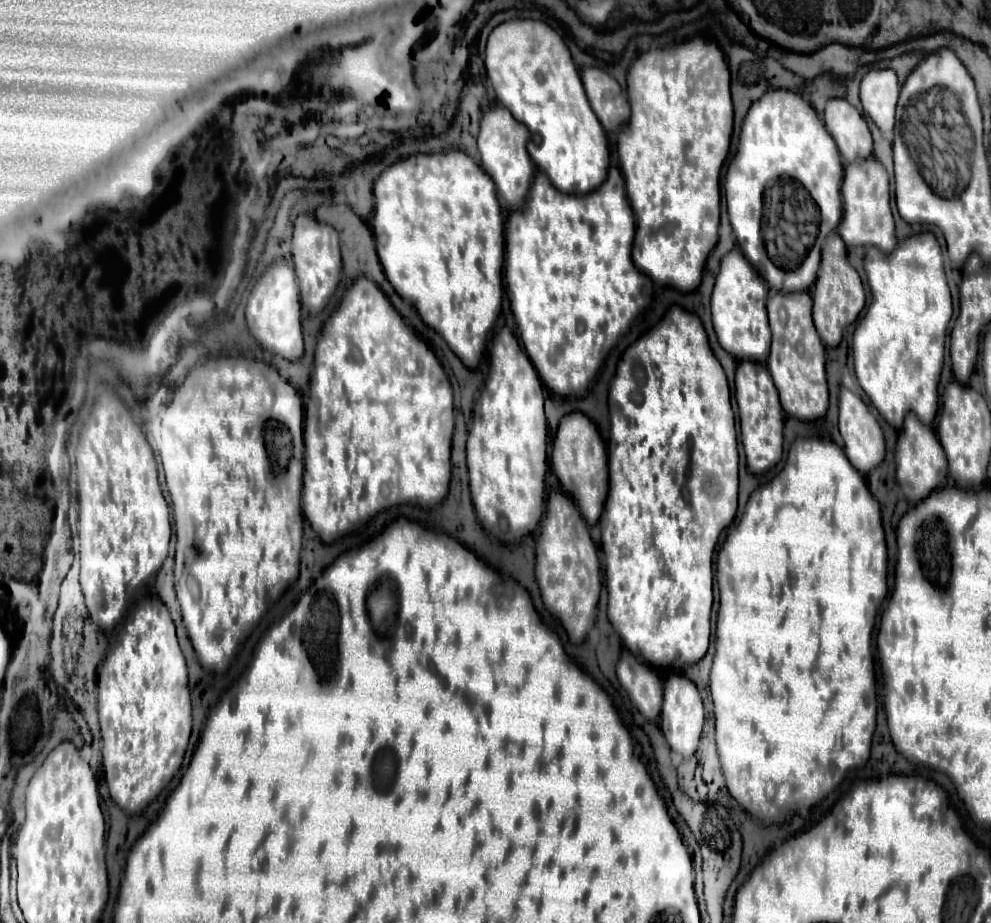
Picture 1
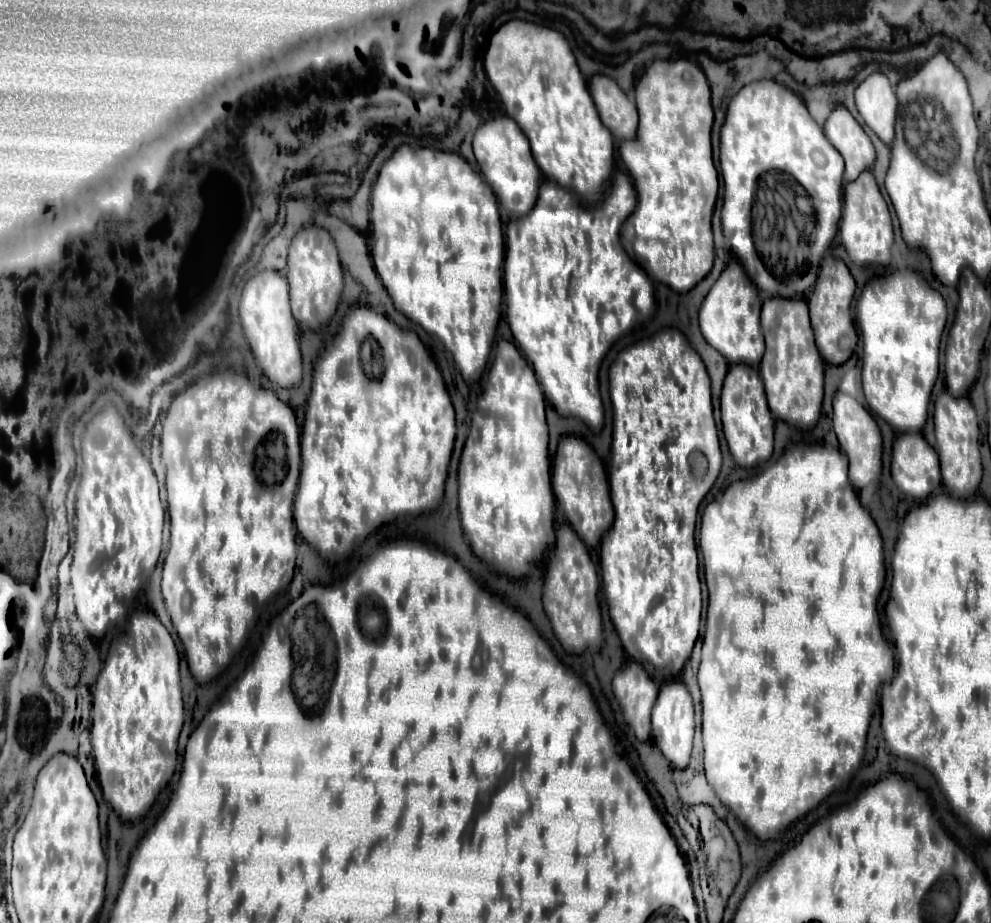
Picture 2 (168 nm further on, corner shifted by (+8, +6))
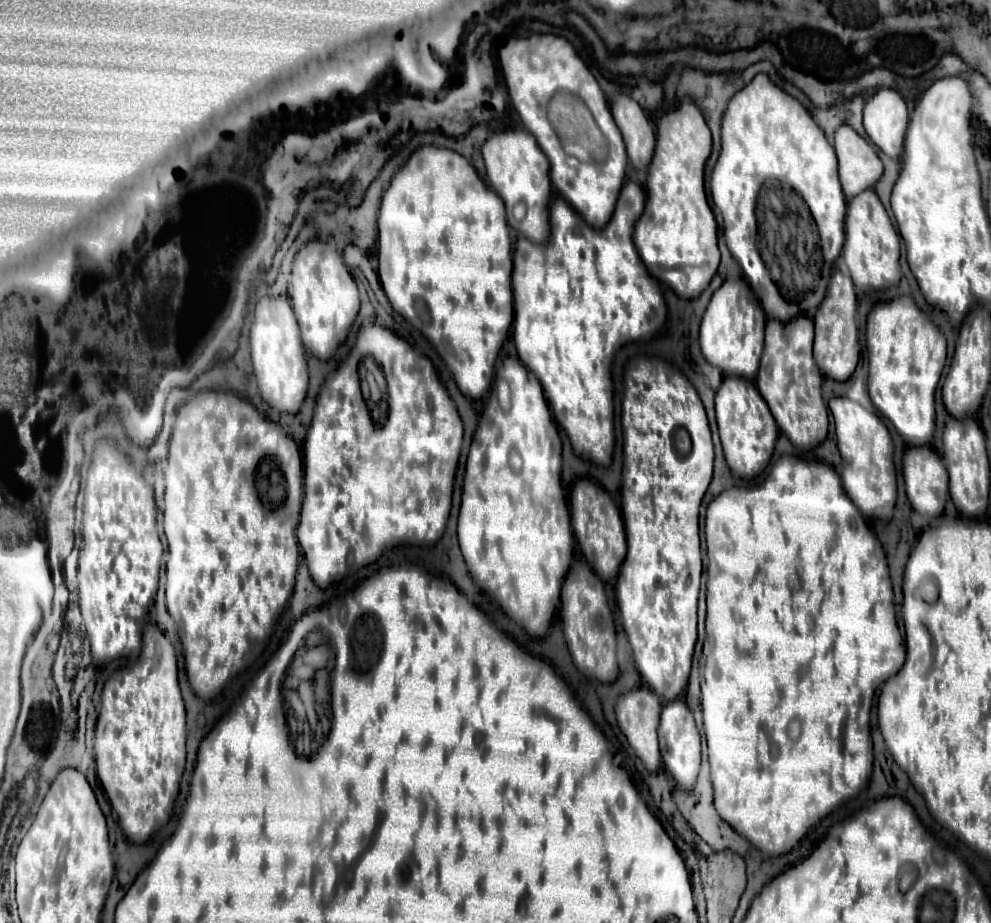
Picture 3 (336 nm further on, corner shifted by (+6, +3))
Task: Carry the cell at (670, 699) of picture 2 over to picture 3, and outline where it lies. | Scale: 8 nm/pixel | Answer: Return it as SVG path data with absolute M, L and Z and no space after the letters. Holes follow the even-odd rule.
M682 697L664 703L660 725L658 725L658 739L660 739L660 753L664 769L674 777L676 785L682 789L690 789L698 777L700 769L700 735L692 717L692 711L688 709L686 701Z

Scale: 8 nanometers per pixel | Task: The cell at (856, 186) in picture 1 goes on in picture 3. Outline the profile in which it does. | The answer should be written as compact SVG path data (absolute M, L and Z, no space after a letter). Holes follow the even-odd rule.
M874 189L862 191L858 197L848 201L846 213L846 243L844 243L844 261L850 269L854 285L860 289L882 289L896 285L900 281L900 239L892 227L892 221L878 199Z

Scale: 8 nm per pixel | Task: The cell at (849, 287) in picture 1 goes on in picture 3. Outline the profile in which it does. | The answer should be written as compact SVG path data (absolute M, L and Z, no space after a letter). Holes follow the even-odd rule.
M834 269L826 297L814 315L814 325L816 325L814 359L820 371L836 381L846 381L854 373L858 363L858 329L854 315L856 315L856 295L854 295L852 277Z

